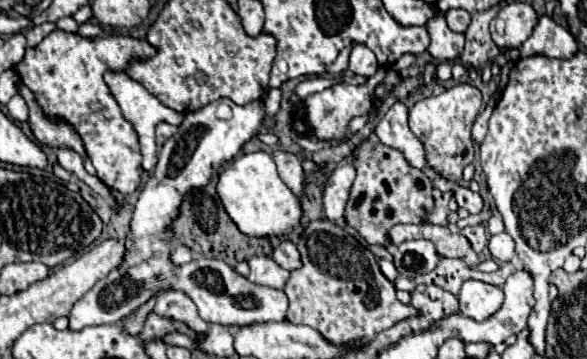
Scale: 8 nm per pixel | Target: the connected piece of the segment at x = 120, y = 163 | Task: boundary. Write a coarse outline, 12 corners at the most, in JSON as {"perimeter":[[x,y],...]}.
{"perimeter":[[53,30],[17,64],[45,114],[127,196],[141,152],[103,82],[147,40]]}

